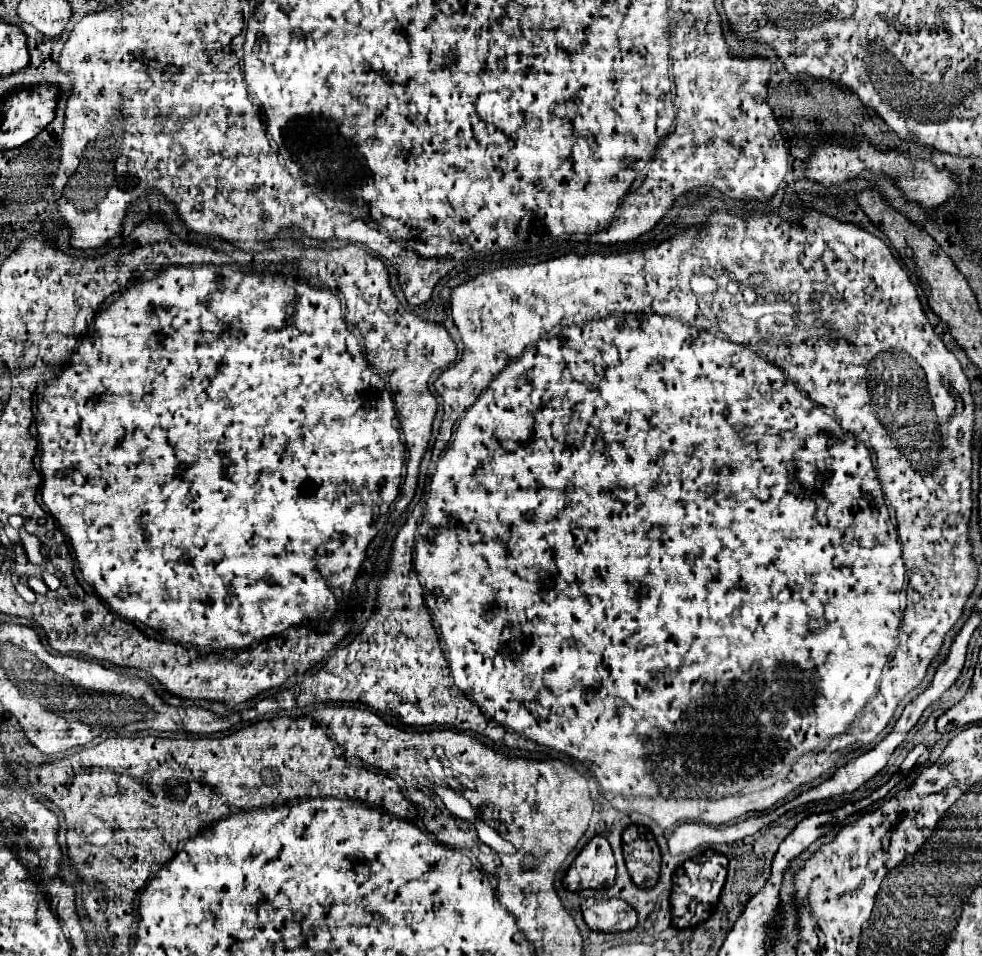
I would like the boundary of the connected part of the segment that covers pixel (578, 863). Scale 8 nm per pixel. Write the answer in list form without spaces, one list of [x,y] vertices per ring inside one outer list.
[[[596,835],[574,859],[572,867],[564,877],[564,887],[568,891],[584,889],[608,889],[616,879],[616,863],[610,843]]]

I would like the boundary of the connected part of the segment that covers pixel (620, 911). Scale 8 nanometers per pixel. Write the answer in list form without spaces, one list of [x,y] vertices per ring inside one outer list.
[[[584,899],[582,913],[592,931],[622,933],[636,927],[636,911],[622,899]]]

